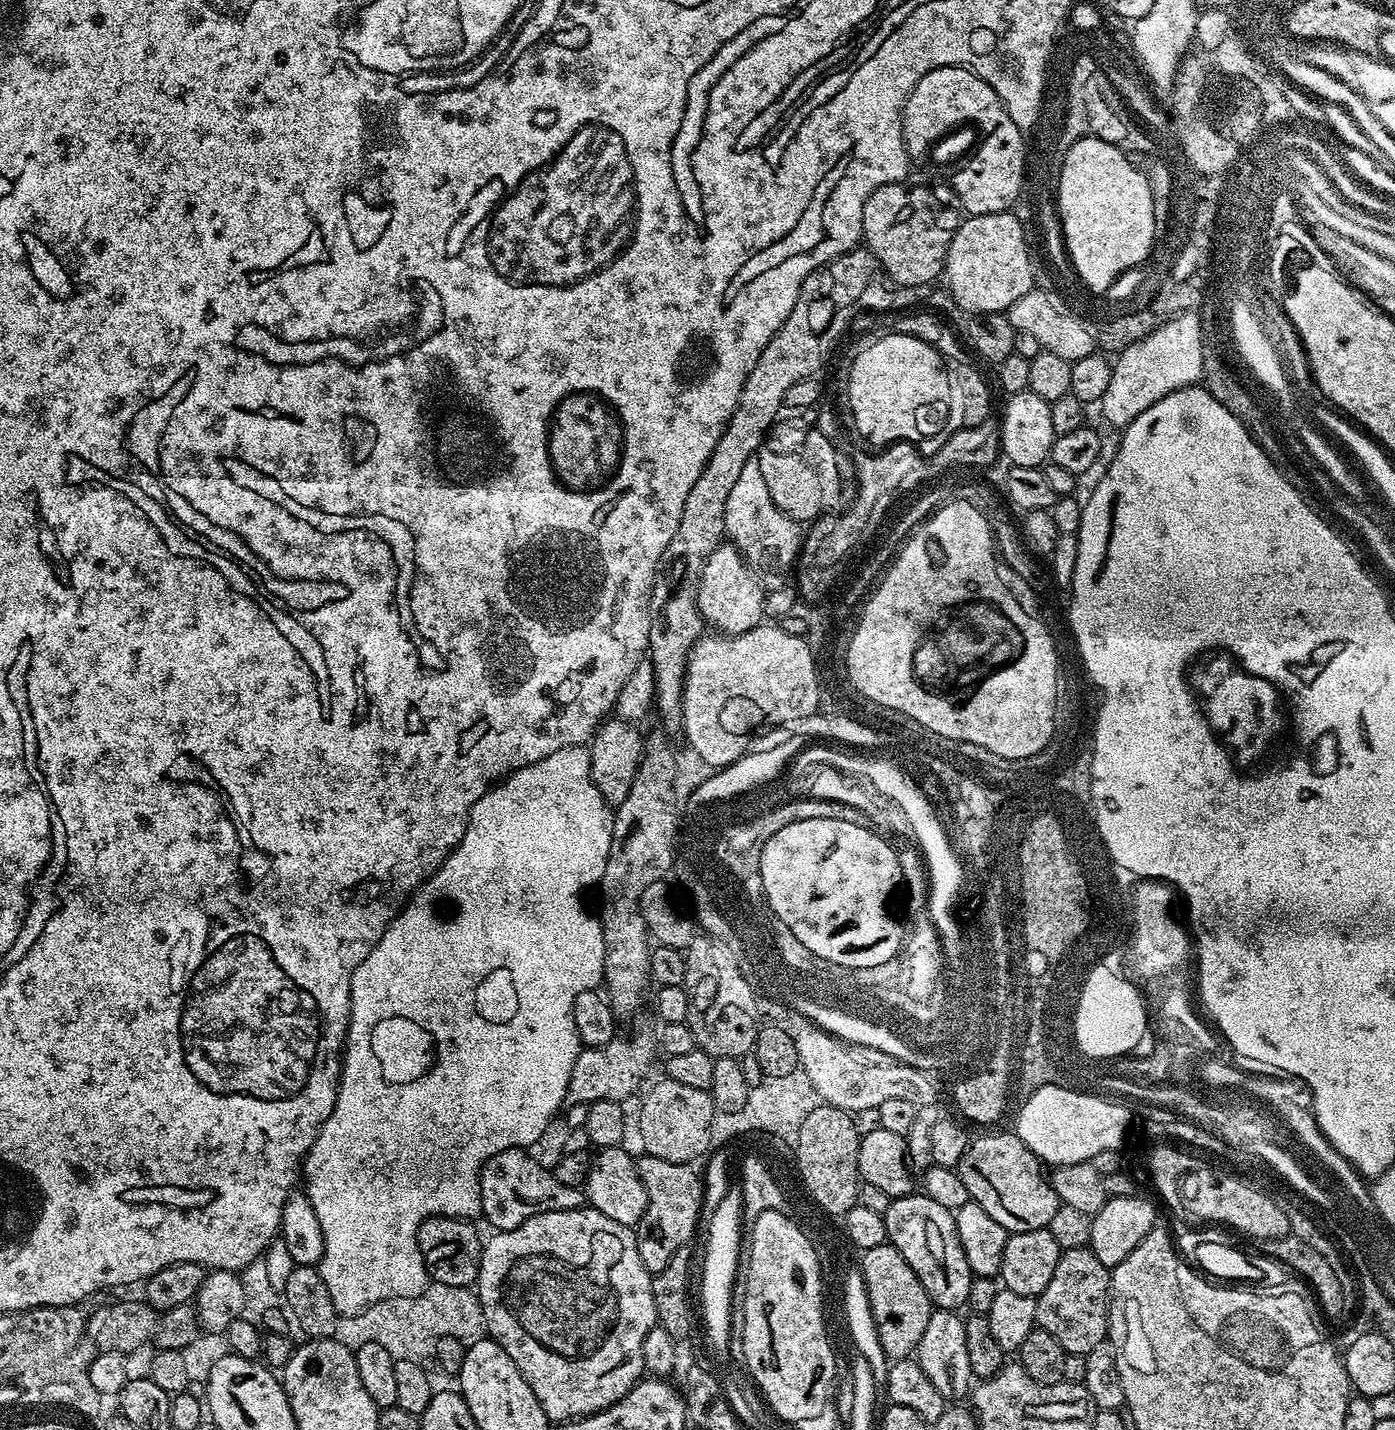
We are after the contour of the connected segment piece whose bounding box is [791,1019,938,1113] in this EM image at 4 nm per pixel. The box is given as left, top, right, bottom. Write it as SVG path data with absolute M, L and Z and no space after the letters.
M801 1019L799 1023L797 1028L791 1029L799 1071L823 1103L851 1113L882 1106L886 1098L903 1098L917 1106L937 1103L936 1088L929 1073L900 1061L891 1051L883 1052L839 1040L808 1019Z

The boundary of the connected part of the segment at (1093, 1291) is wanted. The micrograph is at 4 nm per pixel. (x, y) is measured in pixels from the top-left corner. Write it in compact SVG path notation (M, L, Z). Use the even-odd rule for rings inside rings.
M1091 1247L1066 1248L1061 1251L1058 1258L1058 1266L1054 1269L1054 1278L1050 1278L1050 1286L1042 1290L1042 1294L1036 1297L1036 1322L1038 1327L1054 1334L1058 1338L1058 1346L1062 1346L1068 1354L1088 1356L1098 1342L1106 1339L1108 1334L1108 1301L1112 1277L1110 1270L1098 1262L1098 1258L1092 1253Z

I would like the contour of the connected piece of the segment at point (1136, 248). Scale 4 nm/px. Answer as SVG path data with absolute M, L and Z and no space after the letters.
M1091 134L1081 135L1080 139L1074 142L1068 151L1064 153L1064 161L1061 166L1060 186L1058 191L1058 213L1059 221L1063 225L1064 243L1067 245L1067 254L1071 260L1072 267L1079 283L1084 284L1088 288L1093 288L1098 294L1104 294L1112 283L1128 269L1143 265L1149 259L1151 254L1153 240L1155 239L1155 218L1154 218L1154 202L1151 198L1151 190L1148 185L1147 177L1140 171L1137 165L1133 164L1127 155L1125 157L1120 153L1121 149L1110 141L1100 140L1099 137Z

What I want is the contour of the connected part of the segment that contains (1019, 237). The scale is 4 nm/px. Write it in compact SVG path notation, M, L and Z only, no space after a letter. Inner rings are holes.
M1011 211L995 212L994 214L982 214L981 216L968 216L961 222L952 233L952 241L948 247L948 259L944 261L944 272L946 273L946 280L948 276L947 291L952 297L952 301L956 303L959 308L965 308L968 312L1002 312L1007 313L1010 306L1014 306L1014 302L1018 302L1018 298L1022 298L1022 294L1030 292L1034 287L1032 281L1032 260L1028 257L1028 240L1024 237L1024 228L1020 225L1020 220L1016 216L1012 216Z

